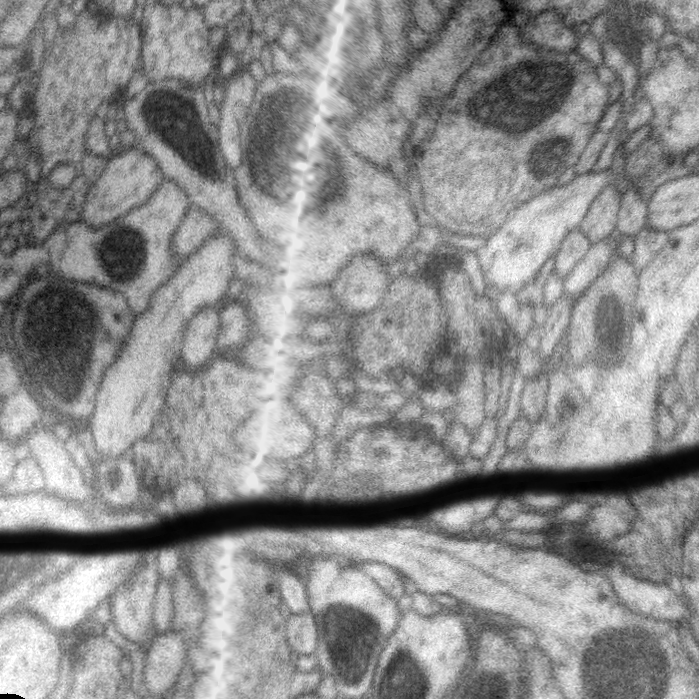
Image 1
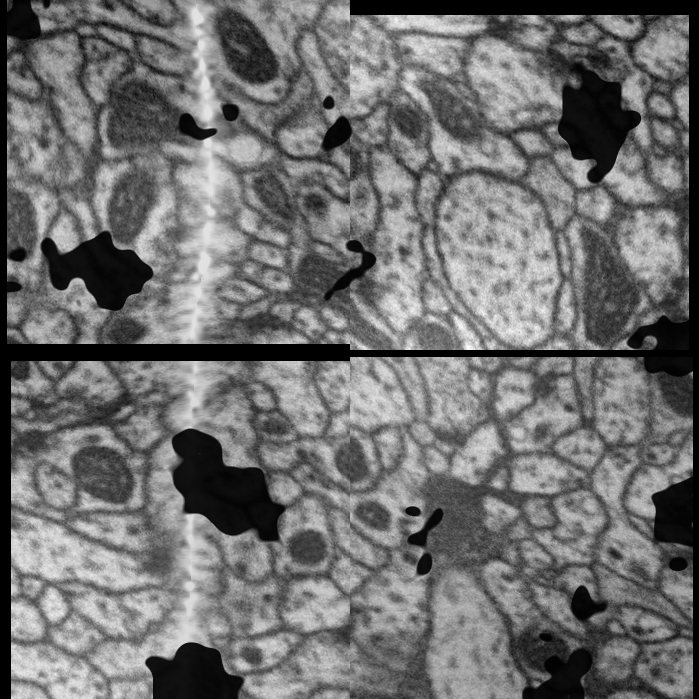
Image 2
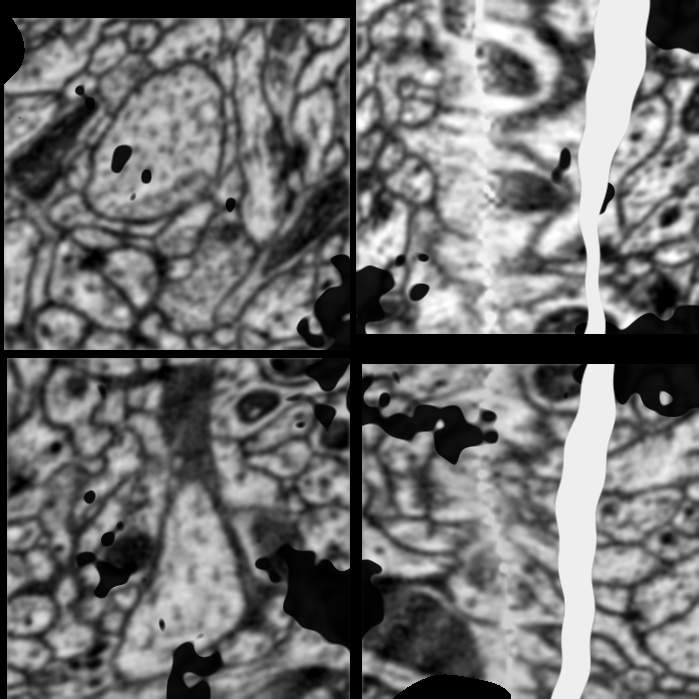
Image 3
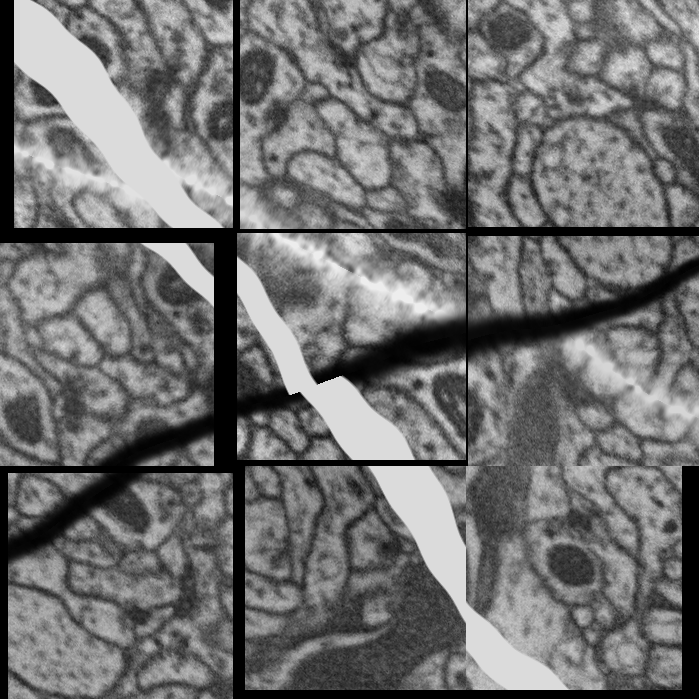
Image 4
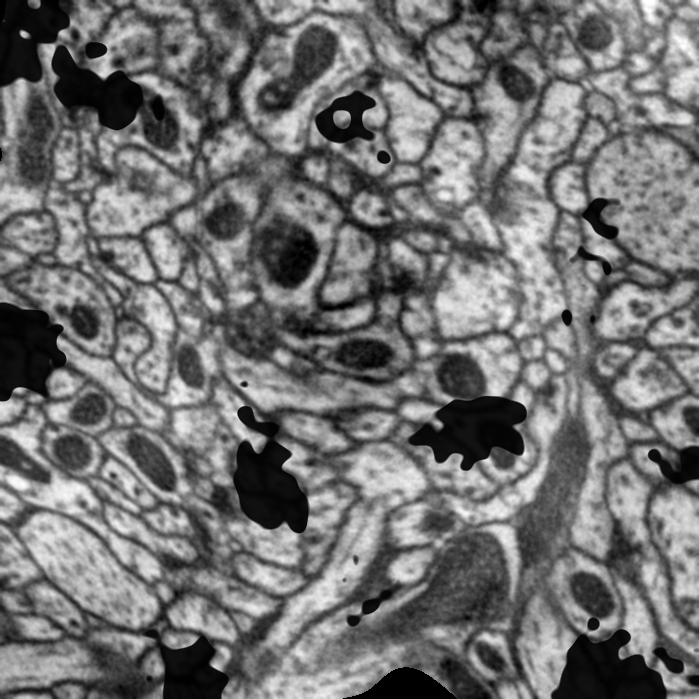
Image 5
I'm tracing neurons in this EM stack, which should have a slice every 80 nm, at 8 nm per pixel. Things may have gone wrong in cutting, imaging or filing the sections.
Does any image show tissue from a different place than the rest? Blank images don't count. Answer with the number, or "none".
1

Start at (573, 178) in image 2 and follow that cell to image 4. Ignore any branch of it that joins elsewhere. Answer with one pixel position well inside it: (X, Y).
(667, 88)

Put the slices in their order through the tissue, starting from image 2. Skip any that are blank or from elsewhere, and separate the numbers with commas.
2, 3, 4, 5

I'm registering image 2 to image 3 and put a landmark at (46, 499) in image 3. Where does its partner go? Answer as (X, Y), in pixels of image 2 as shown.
(616, 590)

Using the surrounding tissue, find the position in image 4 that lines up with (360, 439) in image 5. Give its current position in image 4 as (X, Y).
(310, 435)

